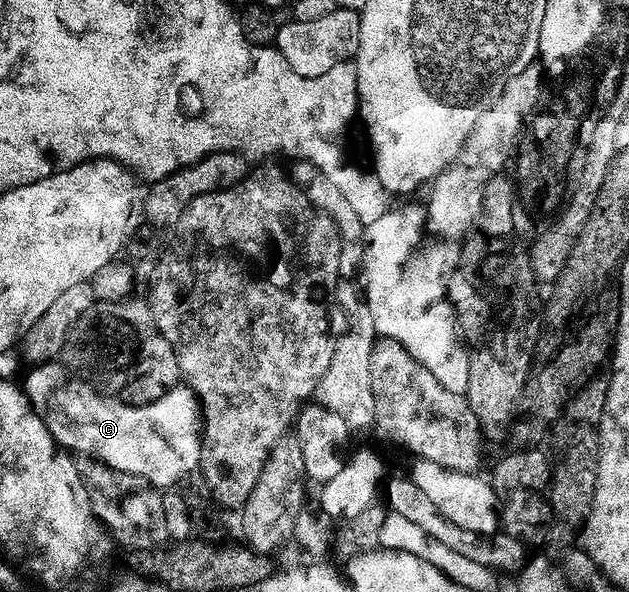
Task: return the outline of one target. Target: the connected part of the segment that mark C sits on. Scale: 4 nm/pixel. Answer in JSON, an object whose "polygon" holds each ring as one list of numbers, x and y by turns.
{"polygon":[[59,361,46,362,32,368,28,379,22,382,28,401,46,424,53,438,65,451,77,450,80,454,93,454,107,469,117,470,142,478,157,488,176,488,183,478,194,475,200,468,204,440,202,437,202,411,195,392,181,384,162,396,162,400,148,406,130,406,112,396,105,396,90,382,72,373]]}

